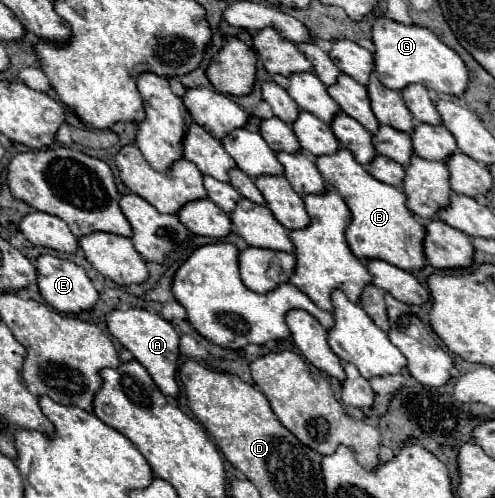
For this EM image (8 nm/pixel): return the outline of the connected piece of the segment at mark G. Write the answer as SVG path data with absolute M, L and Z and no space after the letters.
M380 16L380 18L374 20L374 26L372 26L372 42L376 46L376 50L374 50L374 70L380 78L380 82L384 82L384 86L388 86L392 90L402 90L408 84L422 84L422 86L432 88L436 92L460 96L468 86L468 68L462 62L462 58L452 48L442 44L438 40L438 36L434 32L430 32L428 28L422 28L422 26L416 26L416 24L406 26L406 24L394 22L386 16Z

